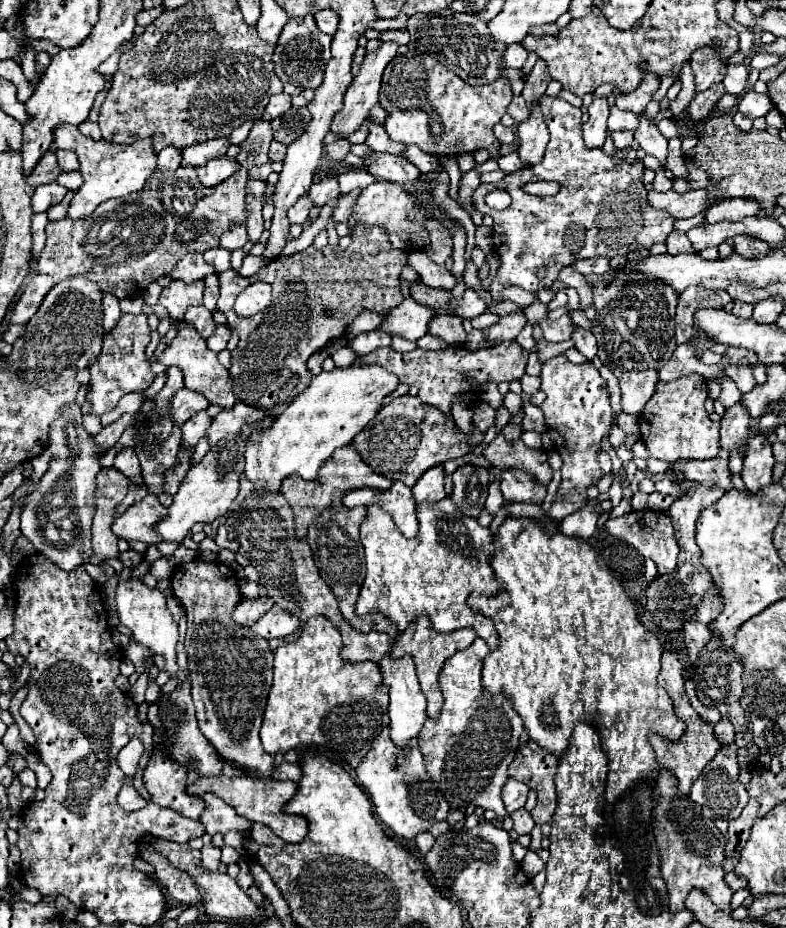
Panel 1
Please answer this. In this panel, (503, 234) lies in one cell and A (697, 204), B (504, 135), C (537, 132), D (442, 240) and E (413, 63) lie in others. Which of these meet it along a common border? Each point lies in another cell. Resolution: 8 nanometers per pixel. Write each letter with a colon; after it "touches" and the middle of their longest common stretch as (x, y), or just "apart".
A: touches (658, 208)
B: apart
C: touches (549, 136)
D: apart
E: touches (514, 170)

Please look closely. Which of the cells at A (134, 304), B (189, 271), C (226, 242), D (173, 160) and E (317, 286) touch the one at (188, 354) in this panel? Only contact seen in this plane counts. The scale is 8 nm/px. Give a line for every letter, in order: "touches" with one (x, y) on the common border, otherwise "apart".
A: apart
B: apart
C: apart
D: apart
E: touches (232, 385)

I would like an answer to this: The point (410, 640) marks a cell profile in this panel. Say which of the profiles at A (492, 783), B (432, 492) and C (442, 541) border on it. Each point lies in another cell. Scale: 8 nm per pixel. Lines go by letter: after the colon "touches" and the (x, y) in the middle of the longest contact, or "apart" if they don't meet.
A: touches (439, 683)
B: apart
C: touches (436, 630)

